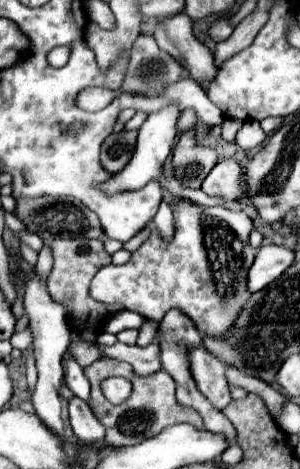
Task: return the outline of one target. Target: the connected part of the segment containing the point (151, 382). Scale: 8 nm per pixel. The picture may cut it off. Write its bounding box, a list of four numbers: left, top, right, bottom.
[85,360,203,450]

